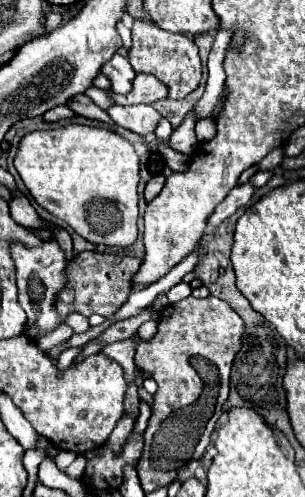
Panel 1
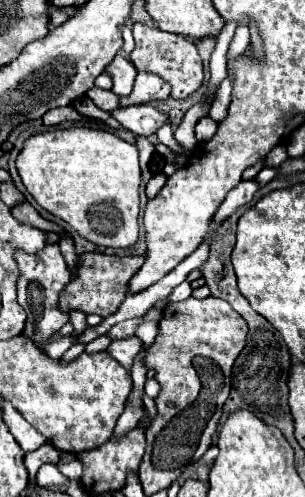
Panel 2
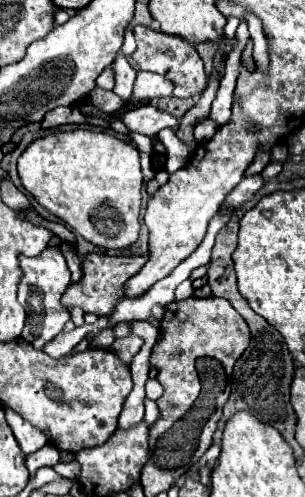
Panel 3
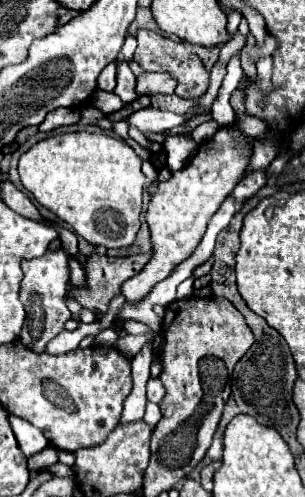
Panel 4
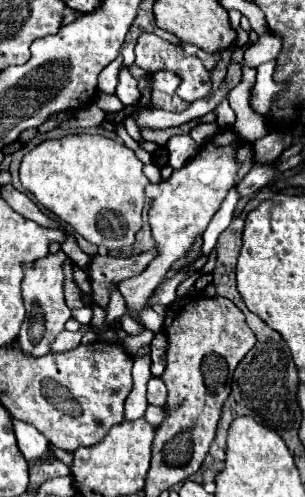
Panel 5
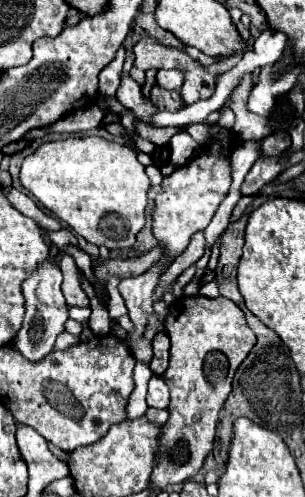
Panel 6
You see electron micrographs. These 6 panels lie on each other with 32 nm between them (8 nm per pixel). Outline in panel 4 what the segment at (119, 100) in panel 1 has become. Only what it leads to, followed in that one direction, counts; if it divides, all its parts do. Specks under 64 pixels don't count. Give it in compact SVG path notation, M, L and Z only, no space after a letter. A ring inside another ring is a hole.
M152 72L142 74L138 78L138 84L136 84L138 96L174 94L174 88L176 88L176 80L172 80L172 76L168 76L168 74L152 74Z

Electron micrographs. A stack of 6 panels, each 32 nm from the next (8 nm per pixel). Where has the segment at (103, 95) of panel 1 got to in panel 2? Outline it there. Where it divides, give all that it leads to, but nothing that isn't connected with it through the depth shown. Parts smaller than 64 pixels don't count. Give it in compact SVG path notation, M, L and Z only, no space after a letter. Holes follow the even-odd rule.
M92 88L90 92L86 93L86 96L90 98L96 106L106 112L112 112L118 108L118 96L110 90L104 90L101 88Z

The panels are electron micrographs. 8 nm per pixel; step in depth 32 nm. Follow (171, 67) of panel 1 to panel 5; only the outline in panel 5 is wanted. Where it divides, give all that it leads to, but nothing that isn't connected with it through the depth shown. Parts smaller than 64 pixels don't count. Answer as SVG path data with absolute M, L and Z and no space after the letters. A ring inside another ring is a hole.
M140 34L138 42L136 42L136 66L146 70L146 72L152 72L152 70L162 70L162 68L168 68L172 72L176 72L180 78L182 78L182 84L178 86L176 94L186 100L186 102L194 102L194 100L200 100L200 98L206 98L210 94L210 88L212 88L212 80L210 80L210 72L202 66L202 62L196 58L196 56L190 56L182 46L176 46L176 44L170 44L162 38L158 38L156 34Z

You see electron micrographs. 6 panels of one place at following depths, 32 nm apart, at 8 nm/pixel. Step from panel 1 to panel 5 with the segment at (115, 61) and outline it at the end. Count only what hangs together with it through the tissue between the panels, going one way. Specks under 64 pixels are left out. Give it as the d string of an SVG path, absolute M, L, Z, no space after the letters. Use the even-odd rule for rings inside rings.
M122 68L120 72L120 82L116 88L116 96L120 98L120 102L124 106L136 106L140 102L140 90L138 90L138 82L132 78L132 74L128 72L128 68Z

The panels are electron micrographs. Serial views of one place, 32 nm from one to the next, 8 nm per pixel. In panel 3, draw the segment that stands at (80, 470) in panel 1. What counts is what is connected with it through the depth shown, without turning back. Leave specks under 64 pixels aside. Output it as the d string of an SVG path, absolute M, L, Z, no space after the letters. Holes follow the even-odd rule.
M72 462L72 464L56 464L54 470L56 470L60 476L70 478L70 480L74 480L74 478L80 476L80 466L78 466L78 462Z

